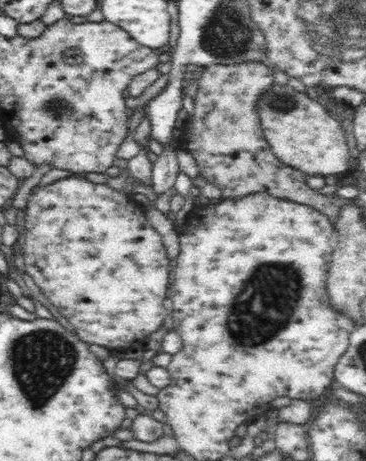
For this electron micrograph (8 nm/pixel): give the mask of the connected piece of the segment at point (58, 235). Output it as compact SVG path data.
M69 176L45 185L31 194L27 200L27 211L25 211L25 243L24 249L24 271L27 272L39 289L49 299L51 305L61 313L69 325L73 325L76 334L88 344L101 345L109 351L119 348L130 348L133 341L145 339L162 326L167 311L165 310L165 299L169 296L169 257L165 245L161 241L161 235L149 223L146 212L139 209L132 196L114 191L107 184L93 183L81 176Z

